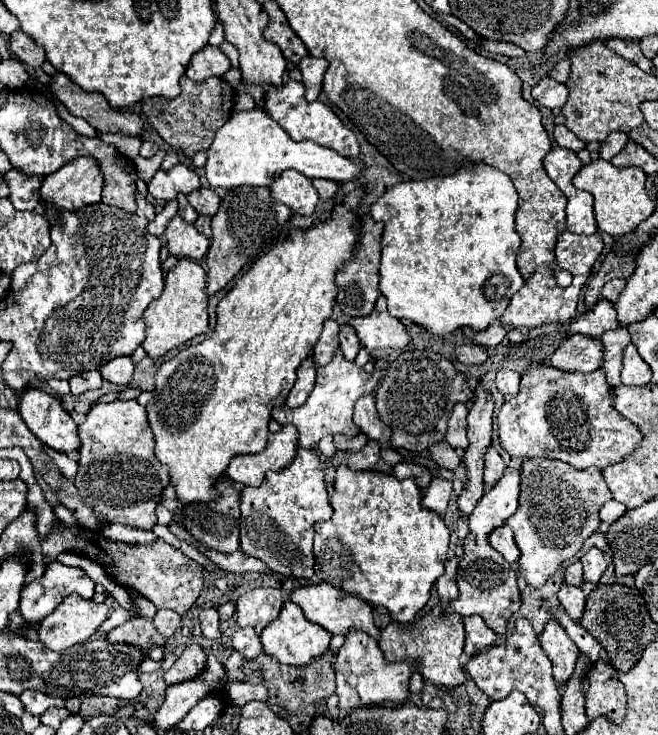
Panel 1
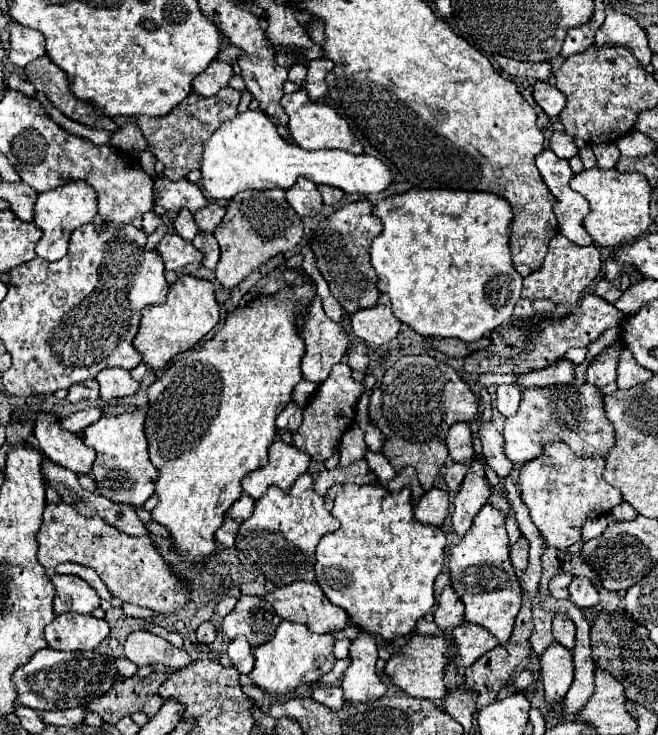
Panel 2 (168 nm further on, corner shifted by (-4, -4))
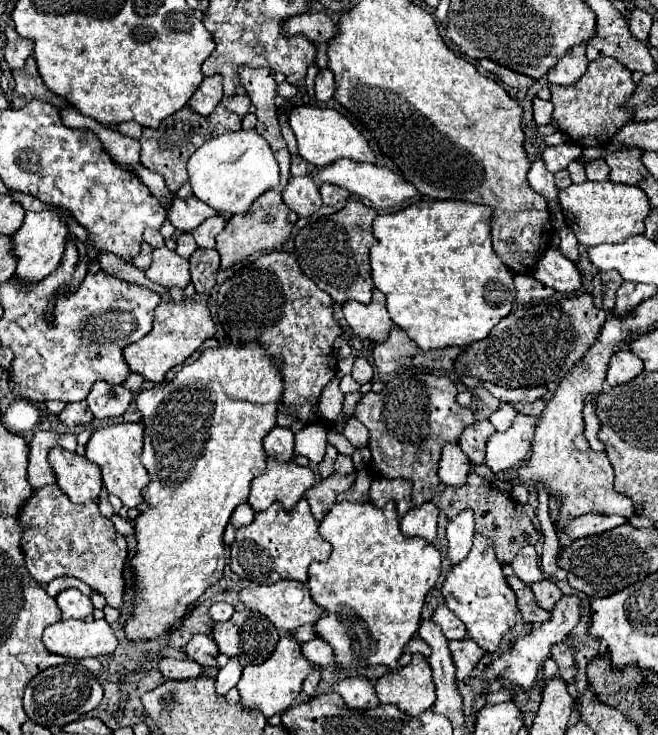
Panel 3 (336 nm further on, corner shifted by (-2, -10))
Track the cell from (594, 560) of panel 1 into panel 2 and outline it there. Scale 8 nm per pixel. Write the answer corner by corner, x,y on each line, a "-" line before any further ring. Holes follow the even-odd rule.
578,576
570,582
570,600
580,608
590,608
600,602
594,582
584,576

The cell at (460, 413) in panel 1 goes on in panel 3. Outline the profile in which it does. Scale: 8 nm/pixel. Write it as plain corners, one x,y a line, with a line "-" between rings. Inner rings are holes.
446,444
440,464
438,464
438,478
446,486
462,486
470,472
470,460
460,452
458,444

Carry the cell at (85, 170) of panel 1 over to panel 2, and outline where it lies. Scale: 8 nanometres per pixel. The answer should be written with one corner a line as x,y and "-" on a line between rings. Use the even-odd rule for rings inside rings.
70,180
64,186
58,186
56,190
42,192
34,208
34,224
38,224
38,228
44,232
44,236
36,246
36,254
50,262
64,258
68,252
70,234
76,228
92,222
96,216
98,216
98,196
94,188
84,180

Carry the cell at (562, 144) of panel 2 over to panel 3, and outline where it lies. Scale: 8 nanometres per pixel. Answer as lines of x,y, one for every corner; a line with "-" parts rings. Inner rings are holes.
566,142
566,144
560,144
560,146
546,146
542,150
544,166
550,172
564,170
572,160
576,160
580,156
582,156
582,148
574,142

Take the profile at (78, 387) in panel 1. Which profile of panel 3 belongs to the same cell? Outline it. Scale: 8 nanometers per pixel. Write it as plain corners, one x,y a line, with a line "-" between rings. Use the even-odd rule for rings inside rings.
68,402
58,418
64,426
76,426
76,424
90,424
94,416
88,410
86,402

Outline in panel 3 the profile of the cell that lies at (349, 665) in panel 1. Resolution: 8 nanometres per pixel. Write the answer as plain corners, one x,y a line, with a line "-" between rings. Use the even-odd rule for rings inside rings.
346,678
334,684
334,690
342,696
348,708
376,708
380,702
376,698
374,686
366,678

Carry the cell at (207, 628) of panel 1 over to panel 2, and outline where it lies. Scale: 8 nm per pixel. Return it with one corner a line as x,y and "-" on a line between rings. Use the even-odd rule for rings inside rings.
202,622
196,630
196,638
200,644
212,644
216,640
216,636
218,636
218,630
212,622

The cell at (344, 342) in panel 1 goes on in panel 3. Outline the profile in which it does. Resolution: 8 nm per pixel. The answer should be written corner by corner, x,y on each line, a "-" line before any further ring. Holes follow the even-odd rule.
356,358
354,370
352,370
352,378
358,384
366,384
366,382
372,380
372,376
374,376
374,368
370,366
370,362
366,358

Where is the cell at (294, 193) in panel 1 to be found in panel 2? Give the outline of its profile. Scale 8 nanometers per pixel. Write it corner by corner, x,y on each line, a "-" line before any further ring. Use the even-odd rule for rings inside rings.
298,178
296,184
288,188
286,200
298,212
298,216
316,216
322,210
322,196
316,184
308,178

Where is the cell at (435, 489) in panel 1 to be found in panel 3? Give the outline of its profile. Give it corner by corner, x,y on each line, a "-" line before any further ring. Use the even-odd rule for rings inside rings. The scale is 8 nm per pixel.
428,502
420,508
412,508
404,518
400,518
400,532
408,538
424,538
432,542
436,538
436,518
438,508

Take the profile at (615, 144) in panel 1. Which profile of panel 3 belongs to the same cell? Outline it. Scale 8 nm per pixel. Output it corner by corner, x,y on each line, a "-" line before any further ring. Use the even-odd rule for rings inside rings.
592,160
588,162
586,166
586,178
592,180
592,182
602,182
602,180
608,180
608,164
604,160

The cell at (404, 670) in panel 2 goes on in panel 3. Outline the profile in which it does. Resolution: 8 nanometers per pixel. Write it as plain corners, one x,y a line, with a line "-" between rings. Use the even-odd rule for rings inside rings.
414,654
412,662
400,670
392,670
378,678
376,696
380,704
396,704
408,716
416,716
432,708
436,694
432,668
422,654

